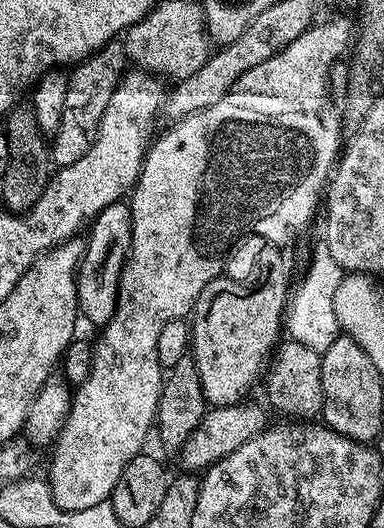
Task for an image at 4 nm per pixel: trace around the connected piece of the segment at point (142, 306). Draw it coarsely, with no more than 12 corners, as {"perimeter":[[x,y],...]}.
{"perimeter":[[316,23],[174,123],[54,445],[66,512],[153,432],[157,337],[239,230],[310,226],[341,155]]}

